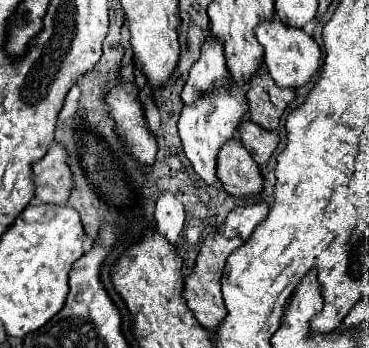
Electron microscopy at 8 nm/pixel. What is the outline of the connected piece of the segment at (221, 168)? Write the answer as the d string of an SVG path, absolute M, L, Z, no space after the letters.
M238 137L228 139L218 151L216 175L226 193L236 197L250 197L262 191L262 173L250 153L238 145Z

